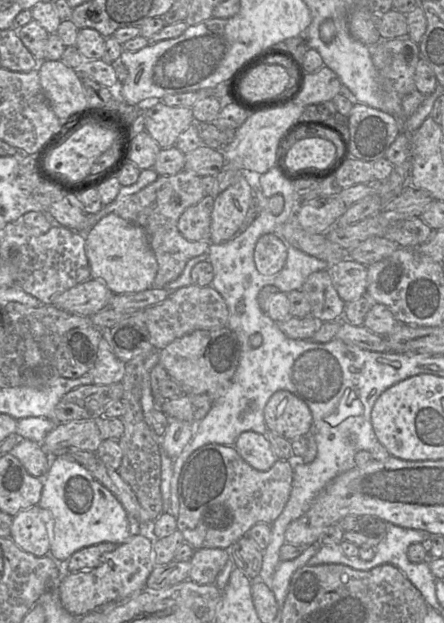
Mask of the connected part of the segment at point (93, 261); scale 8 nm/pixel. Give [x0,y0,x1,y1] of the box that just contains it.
[85,212,158,294]

